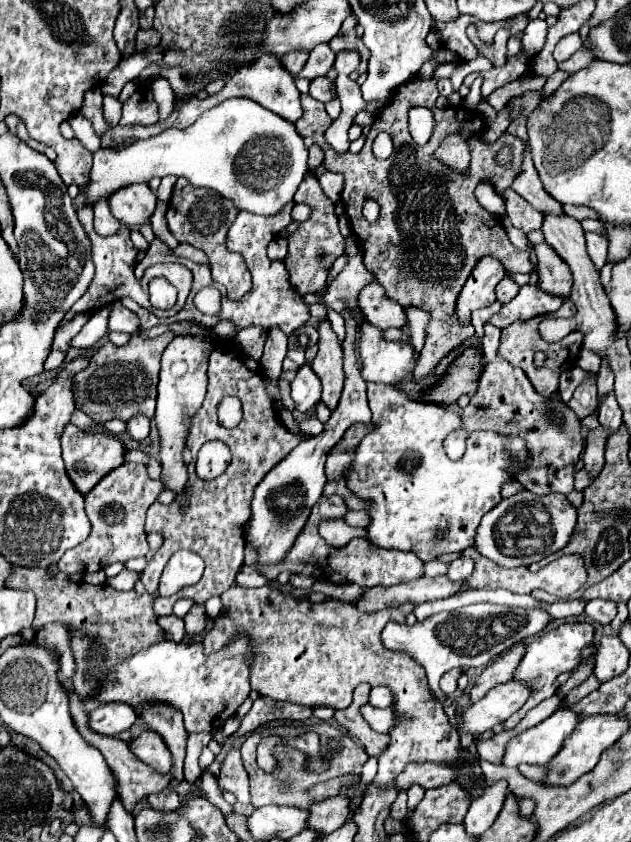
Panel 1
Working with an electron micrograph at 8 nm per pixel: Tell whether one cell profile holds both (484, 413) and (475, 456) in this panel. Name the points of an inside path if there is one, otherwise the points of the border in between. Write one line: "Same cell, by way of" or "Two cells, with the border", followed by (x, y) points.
Two cells, with the border (448, 456), (451, 460), (460, 461), (466, 452), (466, 441), (476, 431), (487, 431), (496, 433), (496, 435), (508, 436)

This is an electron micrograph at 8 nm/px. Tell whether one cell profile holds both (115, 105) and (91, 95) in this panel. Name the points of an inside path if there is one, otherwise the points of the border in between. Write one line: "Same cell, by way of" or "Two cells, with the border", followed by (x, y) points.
Two cells, with the border (104, 95), (102, 101), (103, 116), (105, 117), (107, 124), (111, 128)

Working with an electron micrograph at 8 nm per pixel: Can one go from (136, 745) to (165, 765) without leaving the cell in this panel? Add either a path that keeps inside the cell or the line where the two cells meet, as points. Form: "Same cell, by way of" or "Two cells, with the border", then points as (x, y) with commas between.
Same cell, by way of (152, 756)

